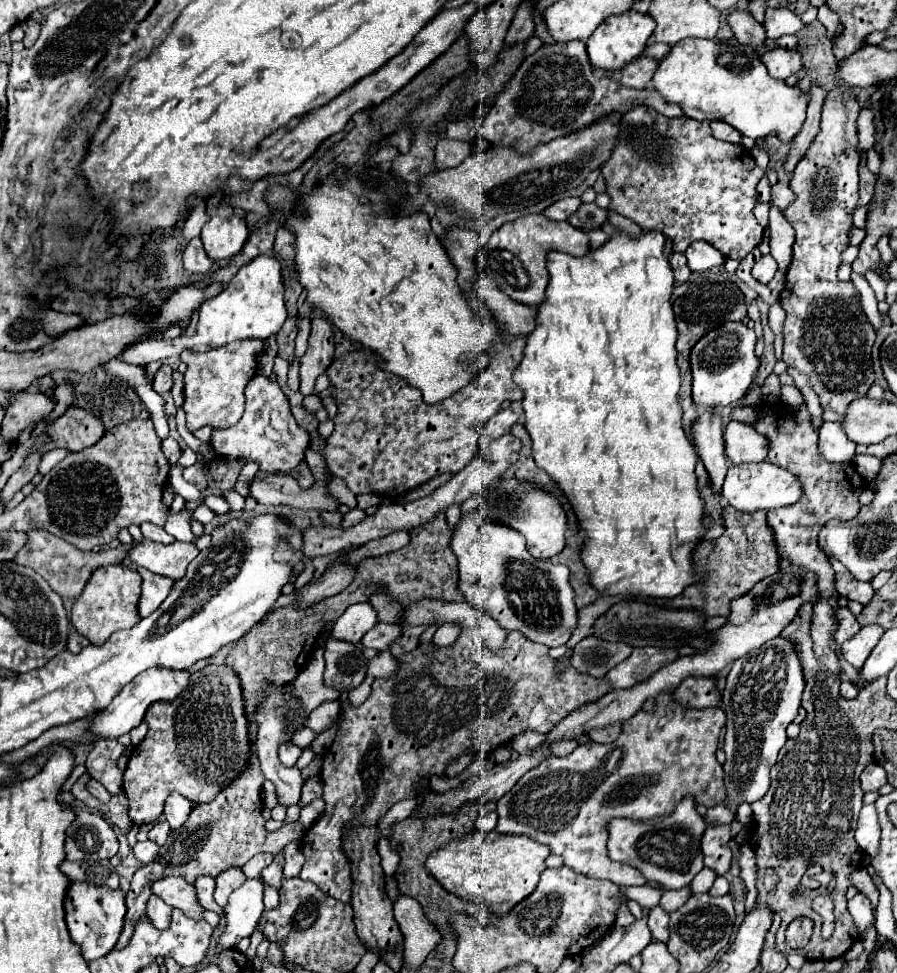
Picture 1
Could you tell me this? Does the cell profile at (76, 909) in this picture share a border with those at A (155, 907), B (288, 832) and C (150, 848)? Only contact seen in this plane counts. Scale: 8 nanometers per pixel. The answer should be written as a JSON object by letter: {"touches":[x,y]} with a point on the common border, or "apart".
{"A":"apart","B":{"touches":[123,920]},"C":"apart"}

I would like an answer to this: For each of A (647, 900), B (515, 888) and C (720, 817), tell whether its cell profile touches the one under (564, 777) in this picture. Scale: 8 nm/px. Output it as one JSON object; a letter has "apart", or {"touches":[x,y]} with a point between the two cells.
{"A":{"touches":[632,885]},"B":{"touches":[526,836]},"C":{"touches":[717,804]}}

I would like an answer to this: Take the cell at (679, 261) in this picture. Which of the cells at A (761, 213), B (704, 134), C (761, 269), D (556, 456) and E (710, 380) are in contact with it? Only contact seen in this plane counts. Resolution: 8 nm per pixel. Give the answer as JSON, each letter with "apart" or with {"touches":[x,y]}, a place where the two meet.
{"A":"apart","B":{"touches":[672,245]},"C":"apart","D":{"touches":[669,262]},"E":"apart"}

